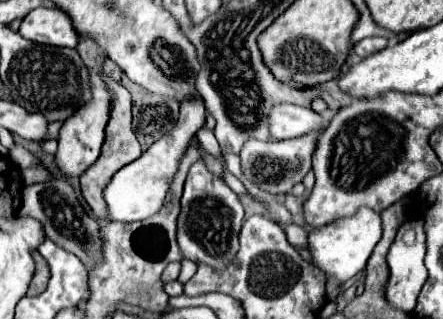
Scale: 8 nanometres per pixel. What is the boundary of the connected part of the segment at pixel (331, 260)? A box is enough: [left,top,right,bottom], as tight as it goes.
[308,209,382,281]

